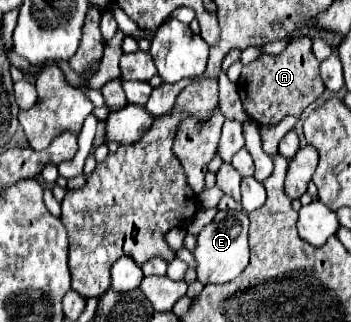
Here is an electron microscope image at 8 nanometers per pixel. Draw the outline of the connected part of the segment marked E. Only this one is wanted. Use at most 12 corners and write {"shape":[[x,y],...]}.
{"shape":[[219,210],[197,234],[201,284],[225,284],[249,264],[249,216]]}

